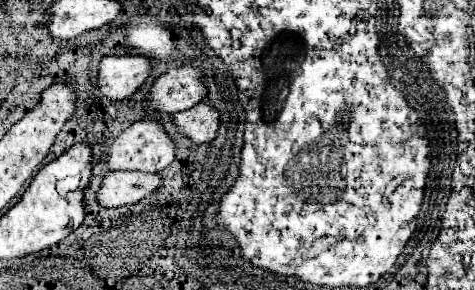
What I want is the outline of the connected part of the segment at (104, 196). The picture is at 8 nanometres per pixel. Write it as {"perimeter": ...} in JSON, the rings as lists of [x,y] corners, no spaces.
{"perimeter":[[[114,171],[102,179],[102,185],[96,193],[96,201],[104,209],[122,207],[136,203],[158,189],[162,183],[158,173],[140,173],[140,171]]]}

